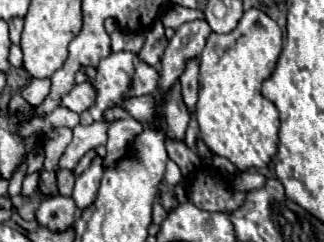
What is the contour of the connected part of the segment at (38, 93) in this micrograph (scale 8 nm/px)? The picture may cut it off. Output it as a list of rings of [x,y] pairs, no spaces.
[[[44,78],[44,80],[30,80],[26,86],[22,86],[18,90],[20,96],[24,96],[32,106],[38,106],[50,92],[50,80]]]

